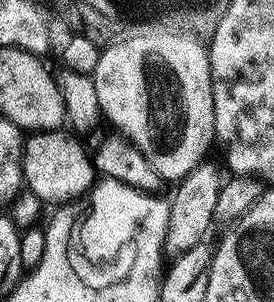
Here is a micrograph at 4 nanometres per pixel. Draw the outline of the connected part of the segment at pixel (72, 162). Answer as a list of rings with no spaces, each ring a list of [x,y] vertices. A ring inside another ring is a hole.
[[[64,130],[32,132],[23,145],[24,184],[43,203],[52,205],[67,204],[84,196],[94,185],[97,173],[89,153]],[[49,202],[49,203],[48,203]]]

